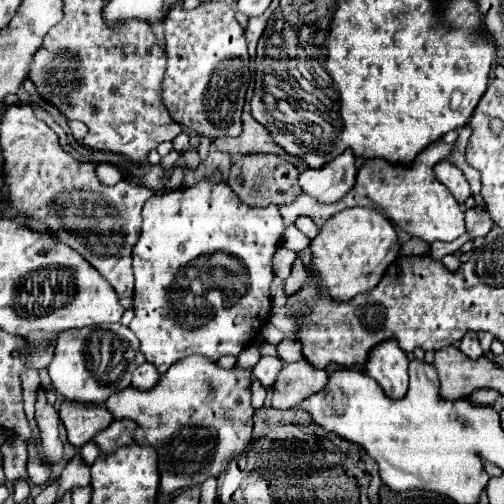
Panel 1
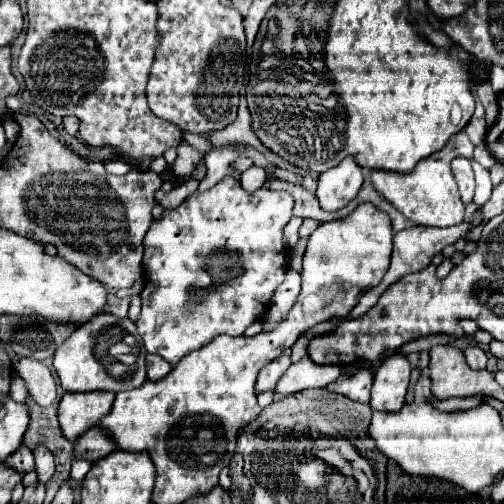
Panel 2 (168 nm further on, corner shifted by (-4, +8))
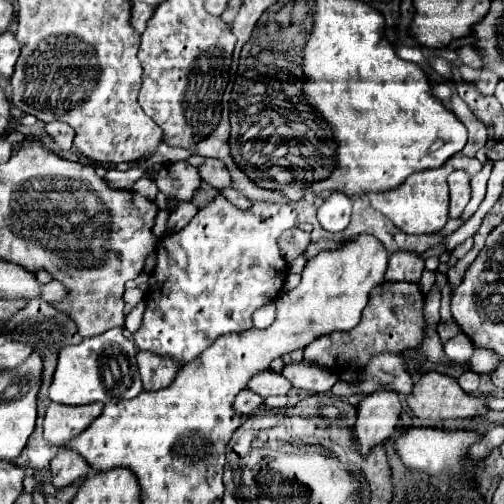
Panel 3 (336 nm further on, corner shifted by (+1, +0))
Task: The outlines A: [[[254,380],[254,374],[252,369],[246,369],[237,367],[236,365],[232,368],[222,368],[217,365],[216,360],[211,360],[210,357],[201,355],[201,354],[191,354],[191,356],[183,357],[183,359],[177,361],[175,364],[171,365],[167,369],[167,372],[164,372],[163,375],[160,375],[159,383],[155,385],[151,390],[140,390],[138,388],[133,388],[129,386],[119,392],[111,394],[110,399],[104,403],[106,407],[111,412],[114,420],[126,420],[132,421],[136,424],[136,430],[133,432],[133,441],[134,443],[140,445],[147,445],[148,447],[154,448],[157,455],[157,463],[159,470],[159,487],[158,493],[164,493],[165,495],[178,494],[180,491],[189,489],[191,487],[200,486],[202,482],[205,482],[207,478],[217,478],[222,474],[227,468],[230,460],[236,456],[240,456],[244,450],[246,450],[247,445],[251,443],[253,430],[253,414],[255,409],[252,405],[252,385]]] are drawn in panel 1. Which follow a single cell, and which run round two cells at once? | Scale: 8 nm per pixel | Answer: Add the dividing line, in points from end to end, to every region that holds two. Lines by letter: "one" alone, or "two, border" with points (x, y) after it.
A: one

